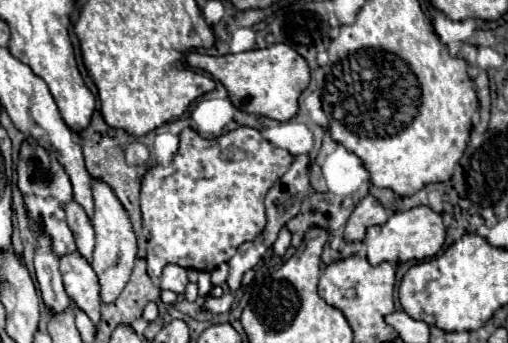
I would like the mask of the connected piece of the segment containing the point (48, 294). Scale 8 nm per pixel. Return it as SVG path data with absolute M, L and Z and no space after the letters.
M45 235L37 237L37 255L35 255L35 275L39 281L39 289L43 295L43 301L49 309L49 315L63 313L71 299L67 297L59 273L59 259L51 253L51 241Z

